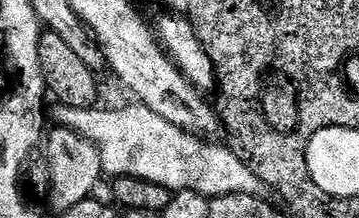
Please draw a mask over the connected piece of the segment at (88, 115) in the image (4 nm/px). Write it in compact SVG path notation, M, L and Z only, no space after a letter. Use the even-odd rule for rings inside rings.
M61 105L55 106L54 115L59 119L61 126L63 128L74 131L78 135L82 135L93 145L95 149L98 150L98 156L102 162L102 170L107 176L117 177L117 176L126 176L128 178L140 178L144 181L154 182L156 185L164 186L171 193L192 190L197 194L203 195L205 197L215 197L228 194L252 194L261 196L263 194L264 188L260 177L256 177L256 173L252 173L252 169L245 161L242 160L242 156L235 153L229 146L214 143L218 141L207 141L201 135L194 135L190 131L185 131L180 129L176 125L172 125L168 121L164 121L164 117L160 117L160 113L152 113L152 109L143 107L141 105L133 105L134 107L122 107L119 111L98 111L99 109L72 109L71 107L64 107Z

